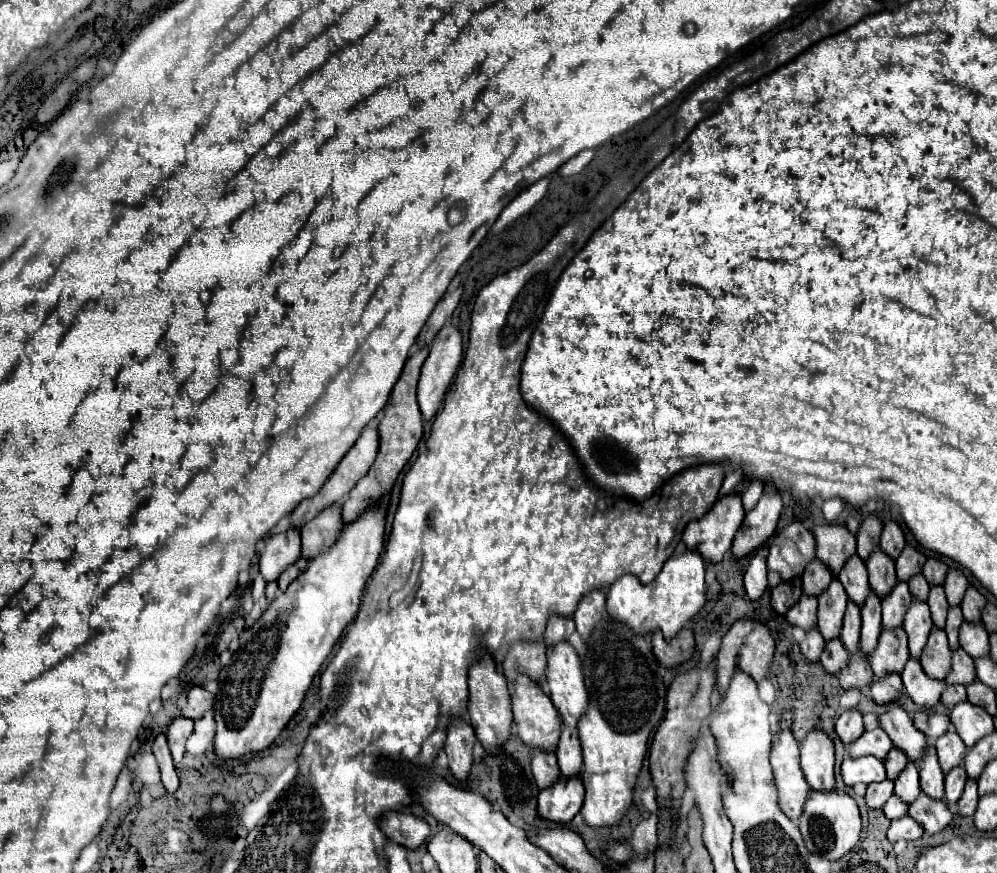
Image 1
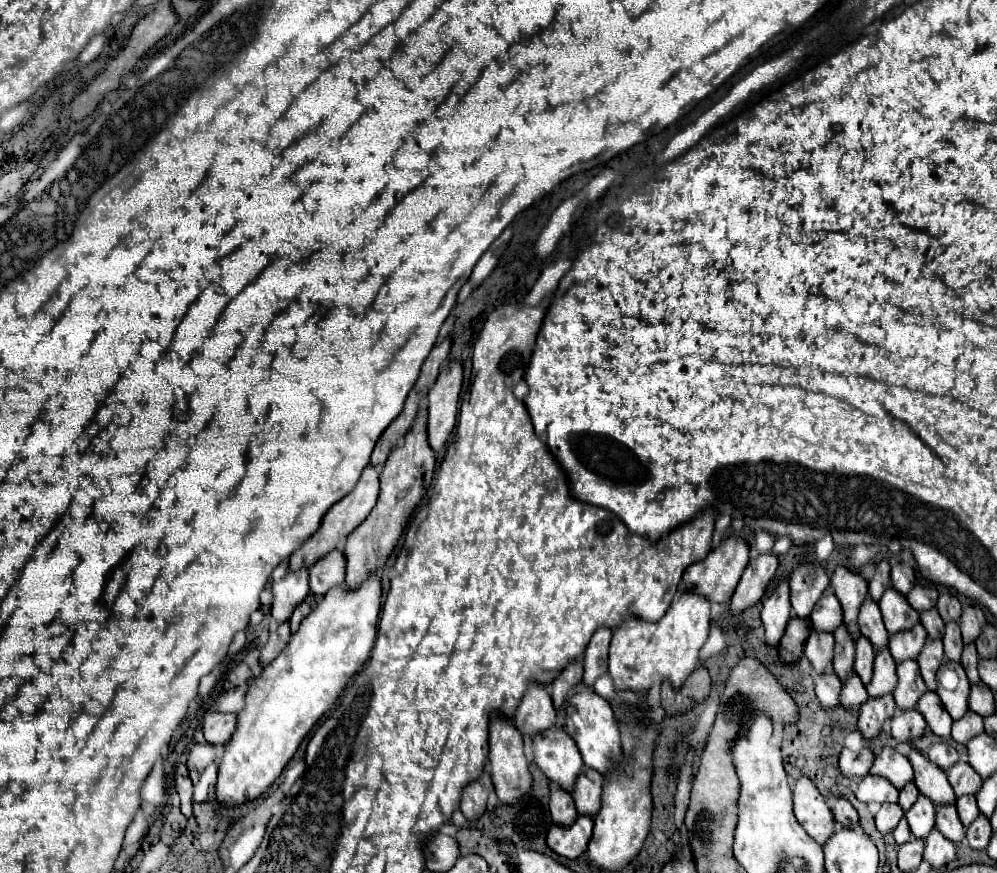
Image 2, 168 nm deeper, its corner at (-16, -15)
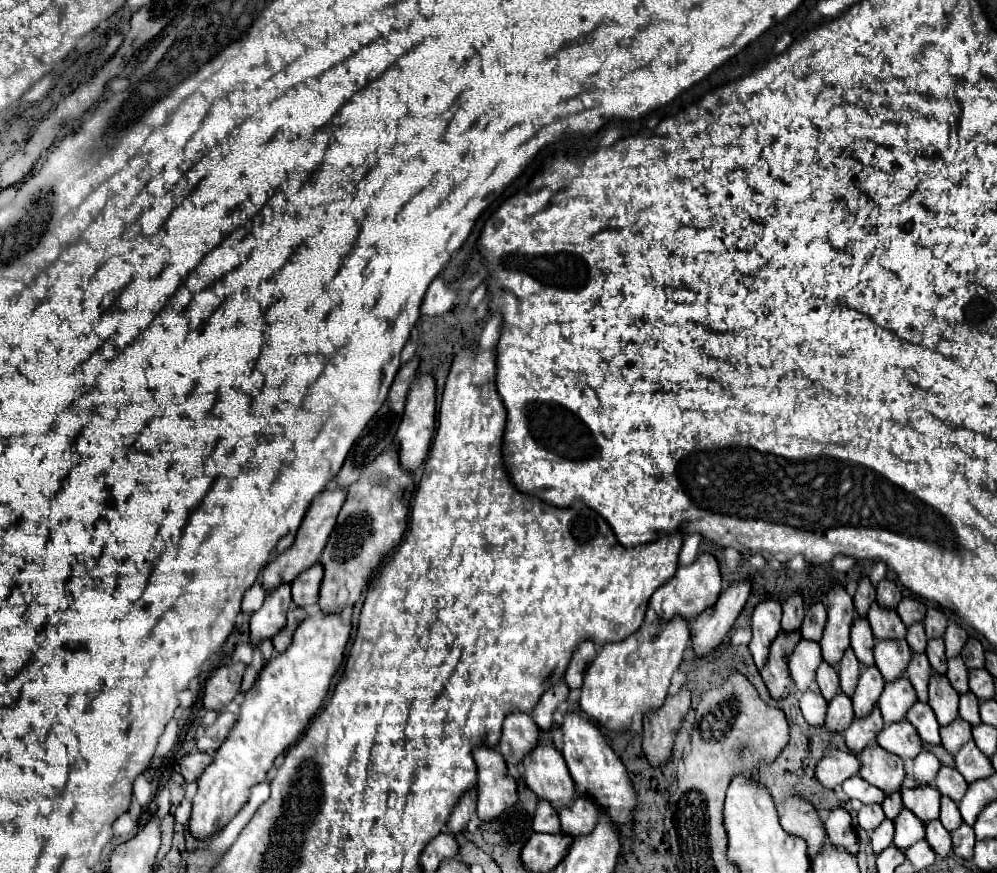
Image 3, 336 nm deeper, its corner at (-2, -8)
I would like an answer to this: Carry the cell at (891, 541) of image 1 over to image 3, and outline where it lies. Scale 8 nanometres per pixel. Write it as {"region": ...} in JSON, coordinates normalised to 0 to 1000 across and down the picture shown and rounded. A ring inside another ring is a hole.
{"region":[[[885,664],[885,667],[881,669],[879,678],[881,678],[879,690],[881,690],[885,696],[899,696],[899,694],[901,694],[901,690],[905,687],[903,676],[901,676],[901,674],[899,674],[899,669],[897,669],[897,667],[893,667],[893,664]]]}

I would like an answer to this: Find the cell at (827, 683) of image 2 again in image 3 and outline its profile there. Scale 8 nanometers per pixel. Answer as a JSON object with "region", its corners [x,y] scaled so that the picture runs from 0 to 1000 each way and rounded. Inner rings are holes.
{"region":[[[820,790],[816,793],[806,793],[802,797],[802,813],[806,818],[806,825],[812,832],[826,832],[826,822],[828,822],[828,804],[824,802],[824,795]]]}

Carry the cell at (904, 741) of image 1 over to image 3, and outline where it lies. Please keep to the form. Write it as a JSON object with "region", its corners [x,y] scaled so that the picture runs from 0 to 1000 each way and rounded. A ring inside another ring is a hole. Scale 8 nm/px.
{"region":[[[909,891],[903,905],[907,926],[911,926],[917,935],[921,935],[927,944],[941,937],[943,930],[943,910],[935,900],[925,900],[917,891]]]}

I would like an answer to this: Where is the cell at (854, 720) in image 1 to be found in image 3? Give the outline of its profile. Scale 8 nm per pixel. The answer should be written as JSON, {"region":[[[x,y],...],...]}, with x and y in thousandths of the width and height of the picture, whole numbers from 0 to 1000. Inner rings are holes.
{"region":[[[835,859],[832,864],[828,864],[820,873],[820,877],[818,877],[818,893],[826,903],[837,905],[847,893],[859,889],[861,882],[863,882],[863,871],[855,861]]]}

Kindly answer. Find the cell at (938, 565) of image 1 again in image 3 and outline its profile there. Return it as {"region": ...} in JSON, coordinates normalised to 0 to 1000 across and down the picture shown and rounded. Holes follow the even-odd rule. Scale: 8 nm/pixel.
{"region":[[[931,696],[929,708],[927,708],[929,729],[931,729],[931,731],[945,731],[949,717],[951,717],[949,703],[947,703],[945,699],[941,699],[941,696]]]}

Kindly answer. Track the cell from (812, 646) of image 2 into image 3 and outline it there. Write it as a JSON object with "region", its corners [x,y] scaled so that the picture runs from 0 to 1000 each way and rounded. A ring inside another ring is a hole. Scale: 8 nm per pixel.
{"region":[[[802,733],[798,738],[790,763],[792,763],[792,774],[802,793],[808,793],[814,786],[822,758],[824,758],[824,747],[820,735]]]}

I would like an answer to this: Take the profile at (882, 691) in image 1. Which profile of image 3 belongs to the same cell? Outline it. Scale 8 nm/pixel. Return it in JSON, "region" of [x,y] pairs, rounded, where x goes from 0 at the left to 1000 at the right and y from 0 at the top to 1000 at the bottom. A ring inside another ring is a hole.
{"region":[[[911,825],[889,829],[887,836],[879,845],[881,855],[887,859],[903,866],[903,868],[919,868],[925,861],[925,848],[917,838],[915,829]]]}

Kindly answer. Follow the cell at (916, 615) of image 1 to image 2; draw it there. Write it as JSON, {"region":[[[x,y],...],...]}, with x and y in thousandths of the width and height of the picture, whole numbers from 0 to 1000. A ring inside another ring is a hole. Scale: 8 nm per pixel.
{"region":[[[929,732],[923,750],[921,750],[921,762],[923,771],[927,775],[927,782],[931,792],[939,792],[939,766],[947,757],[947,739],[945,732]]]}

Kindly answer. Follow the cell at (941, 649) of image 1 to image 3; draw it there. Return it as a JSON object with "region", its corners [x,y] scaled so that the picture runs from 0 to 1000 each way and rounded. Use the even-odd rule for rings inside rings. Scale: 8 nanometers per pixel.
{"region":[[[937,772],[933,777],[933,802],[931,806],[935,809],[941,829],[951,832],[961,822],[961,793],[953,786],[949,774]]]}

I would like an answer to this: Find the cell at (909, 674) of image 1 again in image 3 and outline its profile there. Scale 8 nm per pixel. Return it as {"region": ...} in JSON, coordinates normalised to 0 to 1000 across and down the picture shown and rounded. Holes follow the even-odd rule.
{"region":[[[919,804],[917,811],[911,816],[911,822],[909,822],[921,838],[921,843],[925,845],[925,850],[929,852],[943,852],[943,832],[939,827],[939,820],[935,816],[935,811],[931,806],[925,806],[925,804]]]}

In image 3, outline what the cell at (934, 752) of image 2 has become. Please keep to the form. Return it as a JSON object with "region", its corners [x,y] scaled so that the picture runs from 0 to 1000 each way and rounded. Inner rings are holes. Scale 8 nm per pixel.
{"region":[[[927,859],[917,868],[917,887],[915,889],[917,889],[919,896],[935,900],[941,882],[943,882],[943,873],[935,861]]]}

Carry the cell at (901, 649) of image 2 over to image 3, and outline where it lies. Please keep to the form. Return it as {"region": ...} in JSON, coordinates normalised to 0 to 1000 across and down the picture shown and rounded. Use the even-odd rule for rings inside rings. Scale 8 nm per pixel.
{"region":[[[881,733],[877,740],[877,754],[887,781],[895,781],[909,774],[915,745],[909,733]]]}

